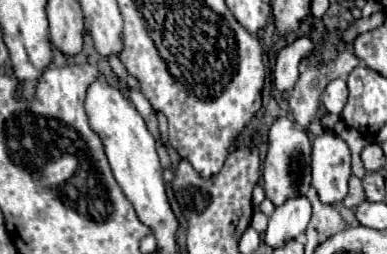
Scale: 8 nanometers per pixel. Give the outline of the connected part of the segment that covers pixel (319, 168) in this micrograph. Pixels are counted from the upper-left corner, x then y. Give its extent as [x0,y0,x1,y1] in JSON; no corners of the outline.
[311,131,351,205]

